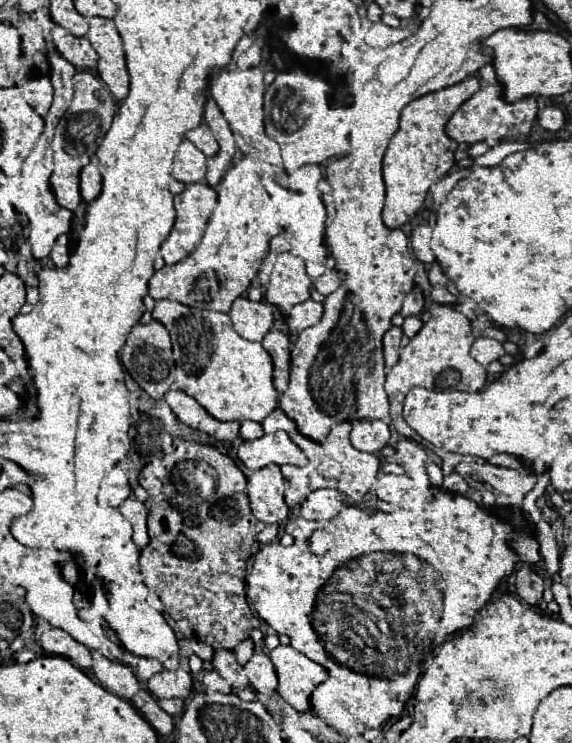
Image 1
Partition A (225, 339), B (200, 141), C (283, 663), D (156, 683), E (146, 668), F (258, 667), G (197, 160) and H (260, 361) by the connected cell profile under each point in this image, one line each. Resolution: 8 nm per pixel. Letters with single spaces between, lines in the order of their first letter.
A H
B
C
D
E
F
G

